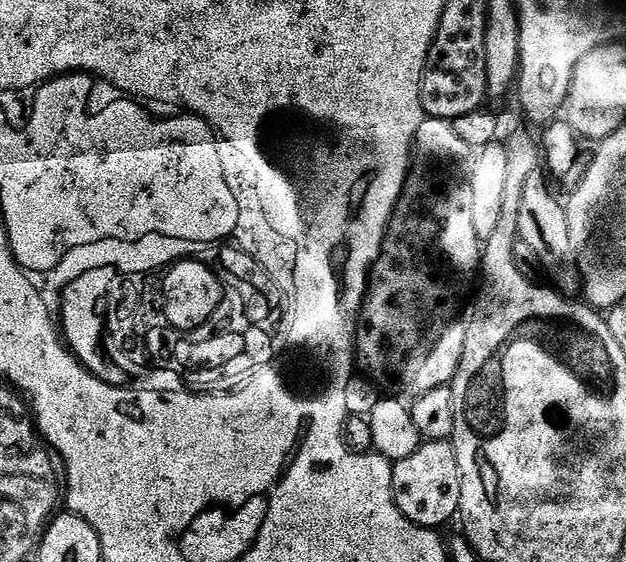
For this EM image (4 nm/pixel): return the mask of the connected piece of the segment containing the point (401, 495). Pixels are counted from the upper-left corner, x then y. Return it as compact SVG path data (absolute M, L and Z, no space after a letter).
M447 440L423 442L411 458L396 461L393 497L404 516L420 528L441 530L448 520L456 521L461 511L461 471L452 443Z

